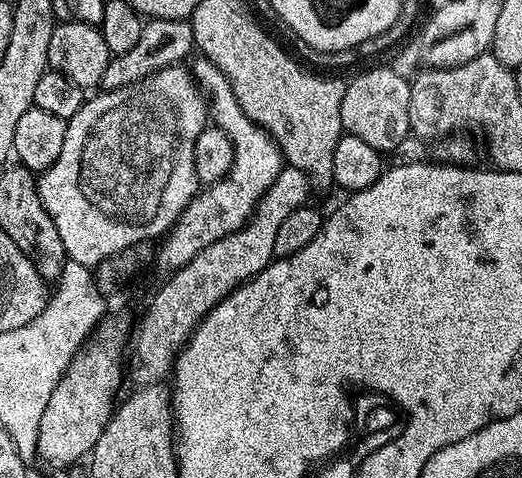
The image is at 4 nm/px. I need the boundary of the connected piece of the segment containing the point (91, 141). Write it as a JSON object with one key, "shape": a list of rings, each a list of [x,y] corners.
{"shape":[[[181,65],[159,69],[153,75],[145,78],[143,82],[133,83],[123,89],[102,90],[100,93],[90,94],[79,109],[79,113],[75,113],[75,117],[71,117],[65,124],[67,137],[63,137],[63,150],[59,153],[55,165],[40,172],[37,179],[37,192],[43,201],[43,209],[47,209],[51,221],[55,221],[55,229],[59,229],[59,237],[63,237],[63,249],[66,256],[93,269],[97,263],[109,255],[119,253],[121,249],[126,249],[127,246],[133,245],[135,242],[144,239],[153,241],[164,236],[165,232],[177,222],[183,209],[193,200],[193,196],[199,190],[197,174],[195,173],[195,141],[199,137],[199,133],[203,133],[206,126],[207,100],[201,94],[201,88],[194,83],[192,74]]]}

